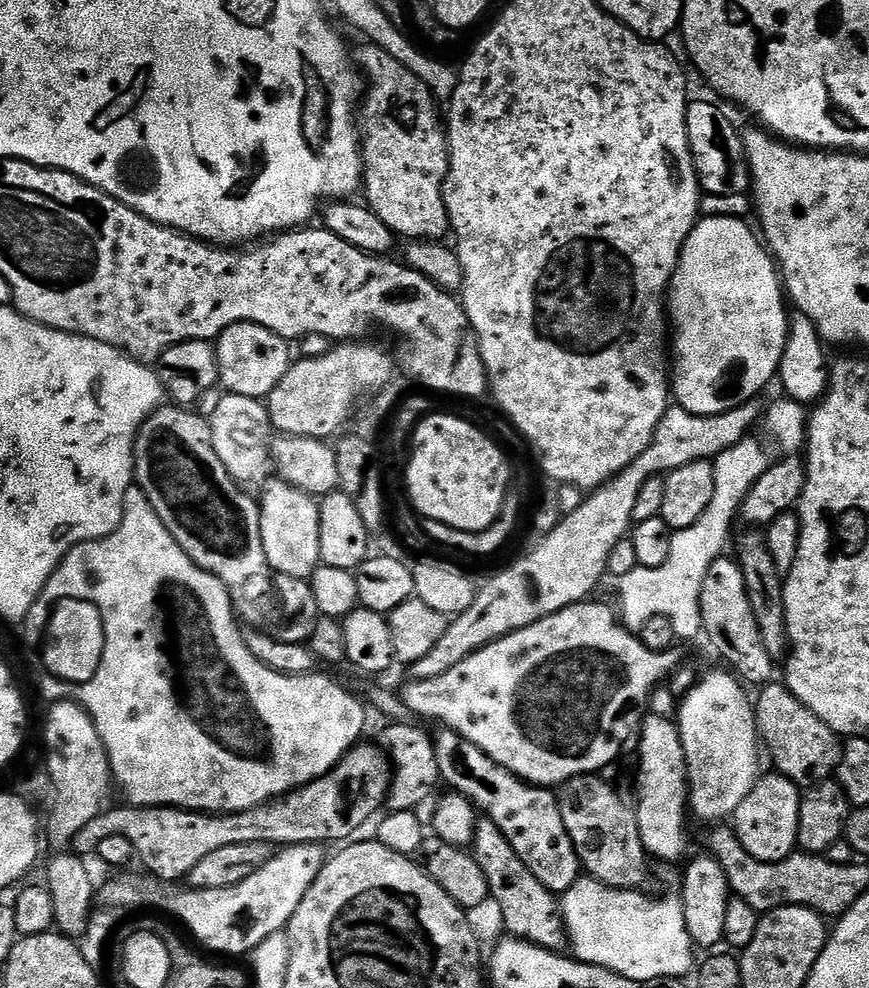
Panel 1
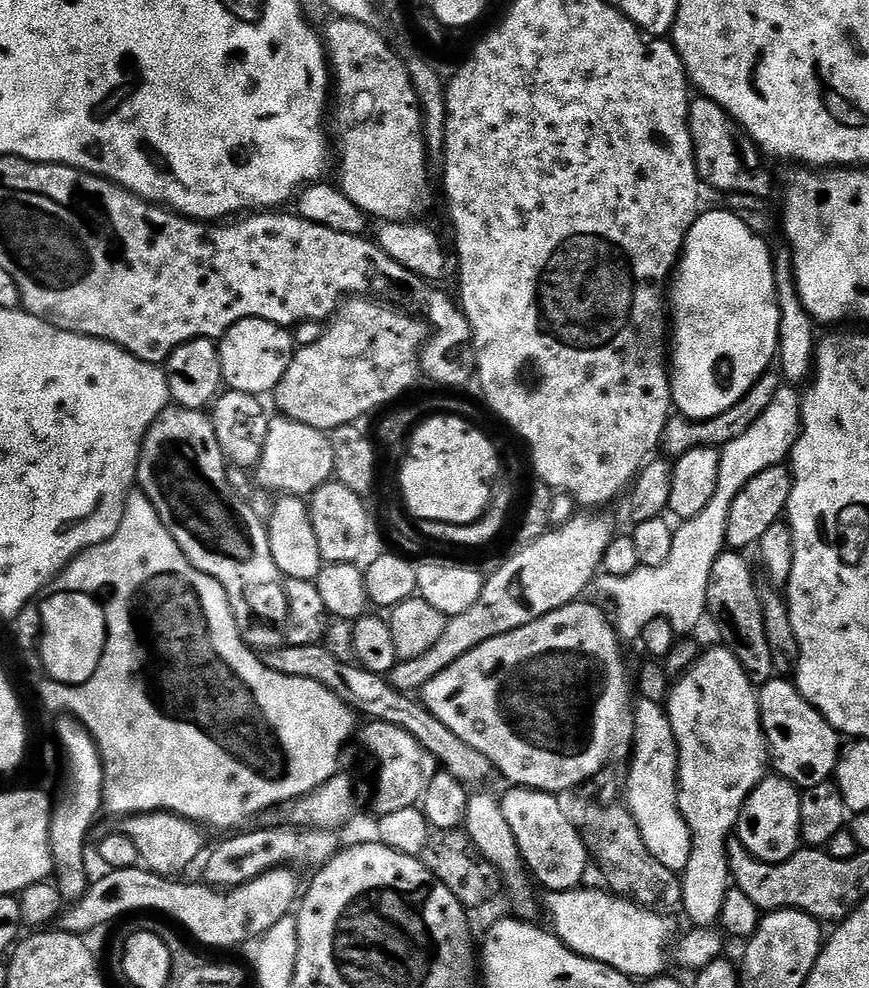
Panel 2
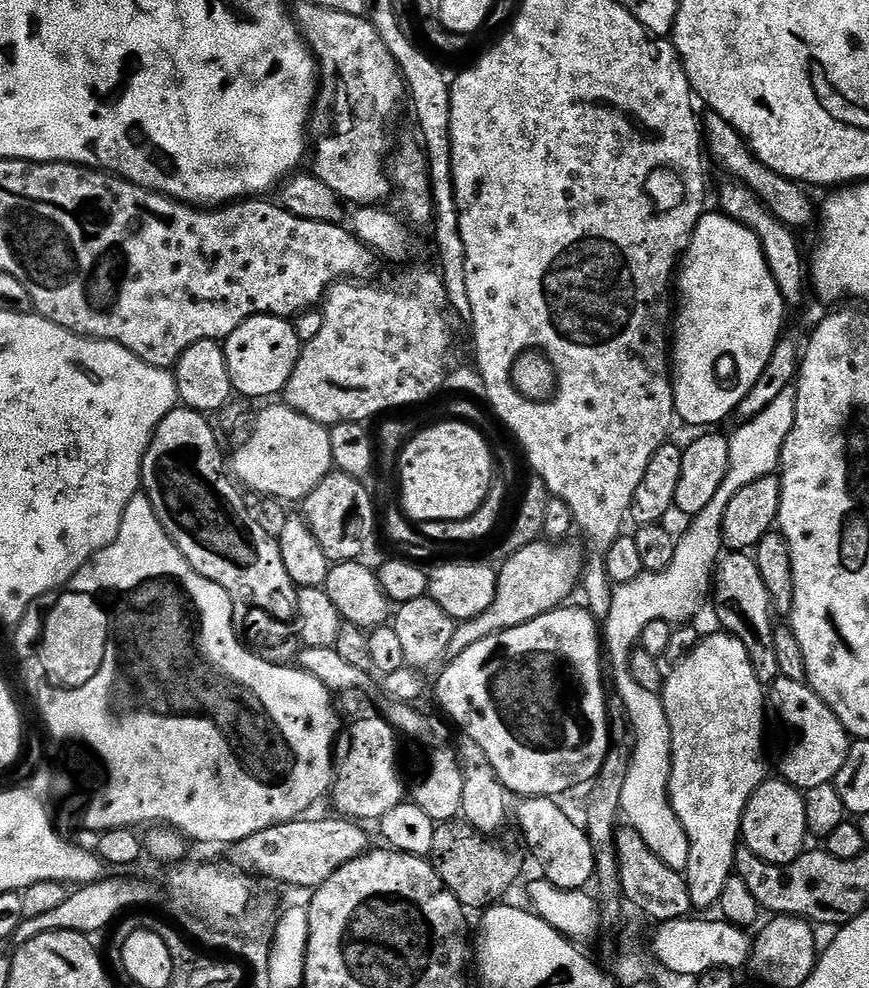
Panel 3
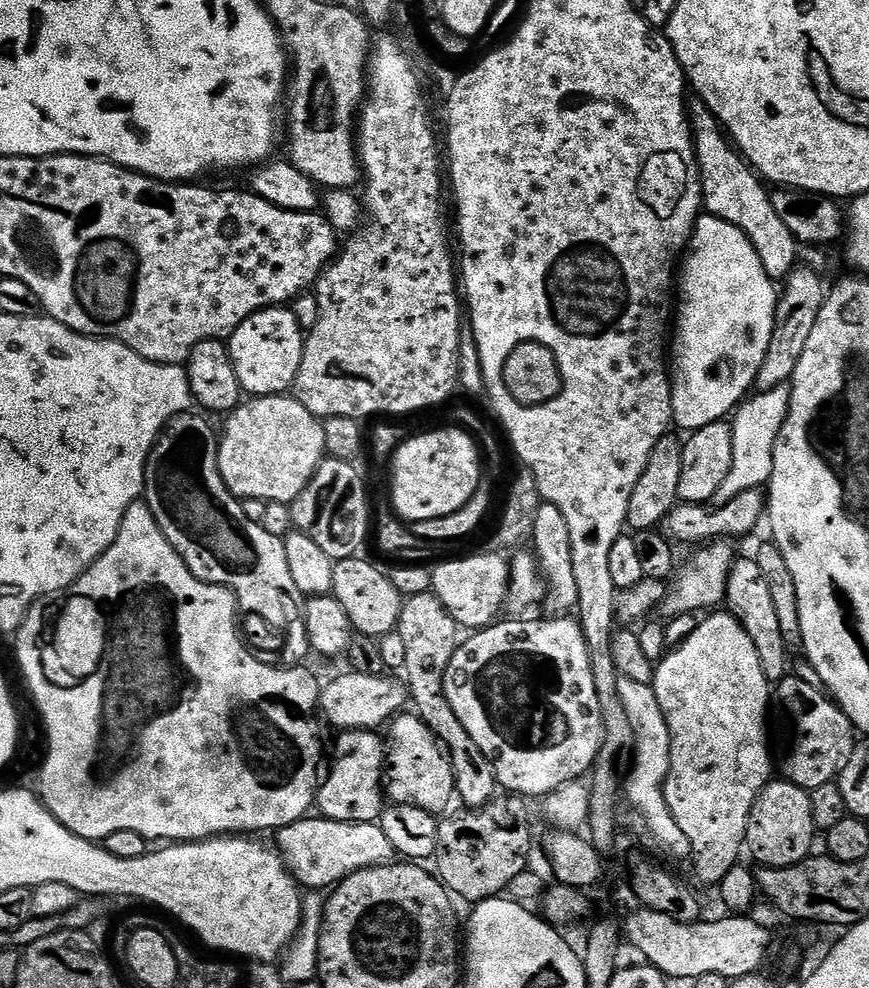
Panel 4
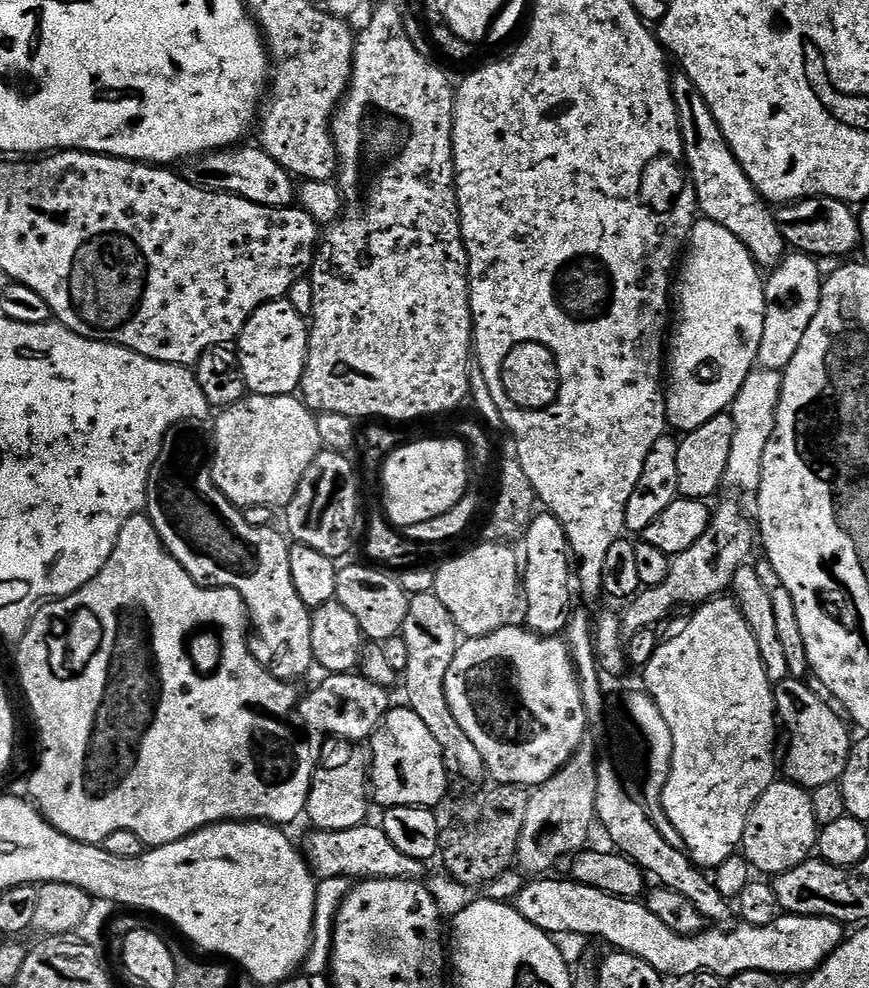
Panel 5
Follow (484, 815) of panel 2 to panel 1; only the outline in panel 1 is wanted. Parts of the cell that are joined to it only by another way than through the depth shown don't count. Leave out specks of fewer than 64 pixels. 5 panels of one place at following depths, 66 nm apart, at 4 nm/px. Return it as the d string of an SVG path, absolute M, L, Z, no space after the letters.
M487 818L477 819L475 840L470 845L482 874L486 874L491 899L500 907L500 916L508 927L507 935L517 940L528 940L540 948L563 953L569 947L568 930L564 927L564 915L560 913L559 899L534 878L530 866L514 854L514 846Z

